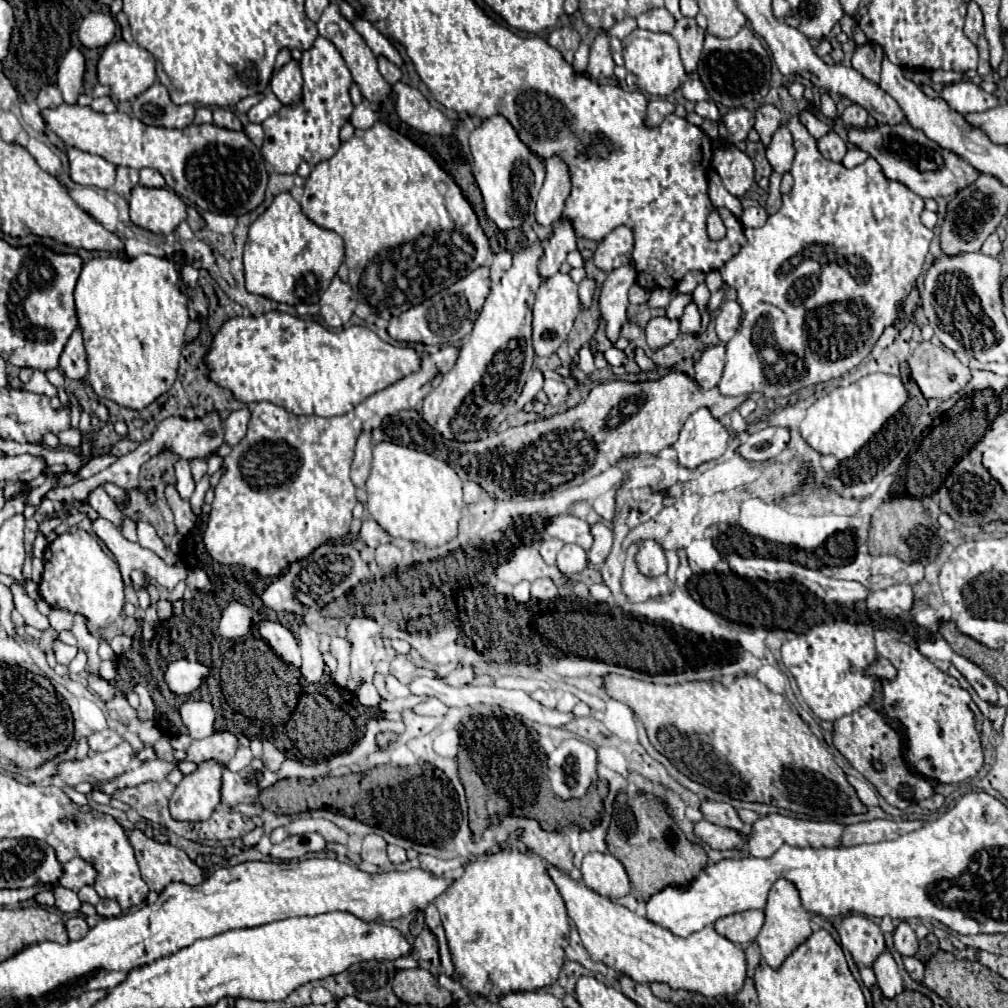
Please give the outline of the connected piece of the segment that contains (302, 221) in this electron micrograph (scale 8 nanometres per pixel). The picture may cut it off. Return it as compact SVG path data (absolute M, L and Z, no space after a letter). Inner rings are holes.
M280 193L250 227L244 247L246 289L250 293L264 295L286 305L318 303L332 277L338 273L342 261L342 237L330 229L322 229L312 223L290 193Z

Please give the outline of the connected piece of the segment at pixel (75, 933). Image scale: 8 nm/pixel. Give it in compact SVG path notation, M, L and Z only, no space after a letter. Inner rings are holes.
M70 917L68 921L66 921L66 929L68 929L68 935L70 935L70 939L72 941L78 941L78 939L82 939L86 933L88 933L88 923L84 921L84 917Z

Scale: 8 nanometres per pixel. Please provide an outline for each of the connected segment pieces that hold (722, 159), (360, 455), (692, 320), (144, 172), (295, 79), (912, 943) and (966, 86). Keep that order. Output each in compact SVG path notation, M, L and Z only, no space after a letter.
M736 147L716 149L712 167L720 173L724 187L736 197L742 197L754 183L754 165L750 157Z
M362 433L356 443L356 455L352 463L352 483L356 487L364 487L370 475L370 465L372 465L372 441L370 433Z
M690 301L690 303L686 305L682 317L680 317L680 331L692 335L692 333L696 333L698 329L700 329L700 313L698 313L698 309L696 309L696 303Z
M140 169L140 185L144 185L144 187L166 187L166 181L154 169Z
M290 59L284 67L280 67L272 81L270 89L274 95L284 103L290 105L302 97L302 73L300 73L300 63L296 59Z
M900 923L894 931L894 947L902 957L912 957L918 951L918 939L908 923Z
M968 81L948 85L936 95L946 99L950 103L950 107L962 115L982 113L982 111L988 111L1000 103L994 93L986 93L982 87L968 83Z

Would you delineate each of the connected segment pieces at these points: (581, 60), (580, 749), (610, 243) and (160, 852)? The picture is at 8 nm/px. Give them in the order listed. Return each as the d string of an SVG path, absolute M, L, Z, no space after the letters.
M580 43L578 51L574 53L574 63L572 63L572 67L574 67L576 73L584 73L584 71L586 71L586 65L588 65L588 53L590 53L590 47L584 45L584 43Z
M568 739L548 757L548 777L560 799L582 799L596 773L596 751L590 743Z
M618 227L598 243L598 249L594 251L594 265L606 273L622 265L628 265L632 247L634 247L632 231L628 227Z
M138 829L130 831L128 839L136 851L142 879L146 881L150 891L162 893L164 887L172 881L186 885L200 885L204 881L202 869L182 849L148 839Z

